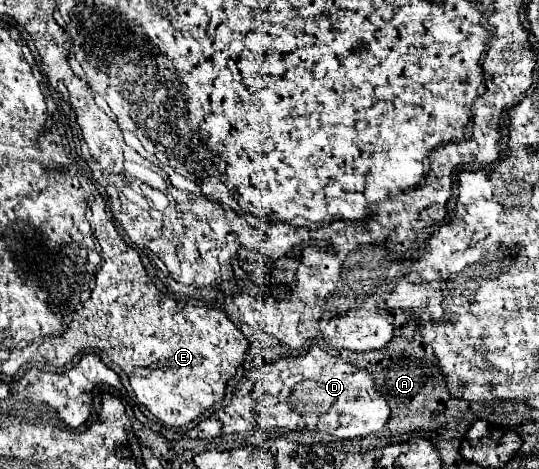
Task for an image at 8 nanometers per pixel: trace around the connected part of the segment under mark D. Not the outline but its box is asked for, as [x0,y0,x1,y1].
[187,346,388,446]

